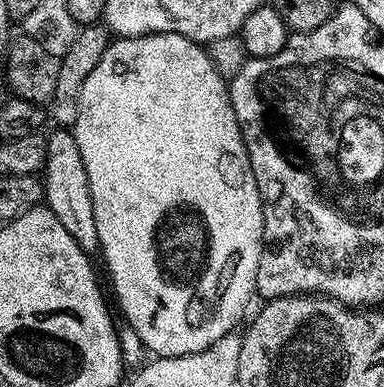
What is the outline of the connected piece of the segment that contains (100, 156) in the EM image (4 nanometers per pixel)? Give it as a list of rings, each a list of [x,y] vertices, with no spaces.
[[[160,32],[114,39],[103,58],[99,58],[95,70],[87,74],[87,82],[83,82],[79,118],[71,131],[77,137],[79,154],[83,154],[83,166],[91,186],[91,202],[95,206],[95,230],[99,230],[99,252],[105,256],[105,268],[113,279],[117,304],[125,315],[124,323],[139,334],[154,357],[190,356],[230,335],[236,329],[233,327],[244,318],[249,303],[255,300],[261,251],[265,248],[265,204],[261,201],[257,173],[251,166],[245,136],[229,97],[229,85],[226,77],[214,66],[208,51],[196,40],[188,40],[179,34]]]

